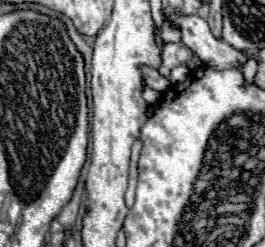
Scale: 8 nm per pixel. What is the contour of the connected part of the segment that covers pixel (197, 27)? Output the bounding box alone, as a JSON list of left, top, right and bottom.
[169,16,245,70]

